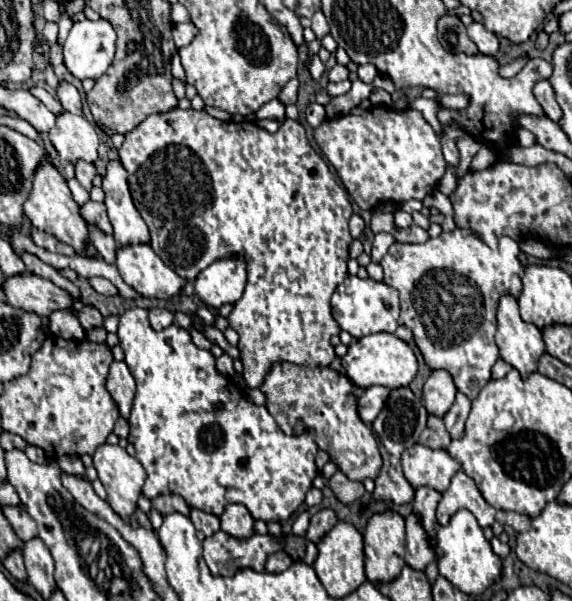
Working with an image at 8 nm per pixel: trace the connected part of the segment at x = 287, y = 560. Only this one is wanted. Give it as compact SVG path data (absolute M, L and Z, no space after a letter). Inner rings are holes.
M274 552L274 554L270 554L268 560L266 560L266 572L272 572L272 574L284 572L292 562L294 562L294 560L292 560L288 554L284 554L284 552Z

